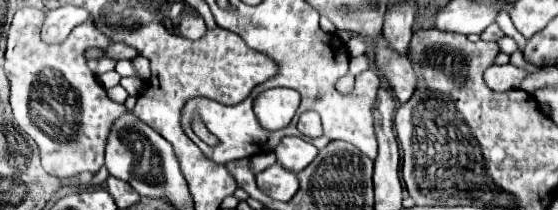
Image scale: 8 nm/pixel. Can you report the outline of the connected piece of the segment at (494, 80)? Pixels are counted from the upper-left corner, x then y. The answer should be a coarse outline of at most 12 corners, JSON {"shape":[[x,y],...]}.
{"shape":[[493,65],[485,81],[495,91],[519,87],[525,73],[515,65]]}

